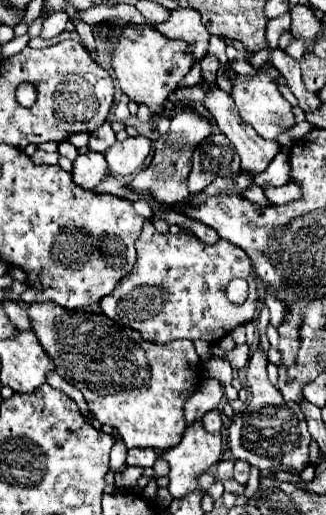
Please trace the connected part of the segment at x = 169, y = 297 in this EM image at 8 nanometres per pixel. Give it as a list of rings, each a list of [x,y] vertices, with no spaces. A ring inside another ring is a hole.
[[[146,223],[136,241],[136,251],[138,259],[132,273],[120,279],[114,293],[100,301],[100,311],[116,323],[126,323],[126,327],[138,331],[142,339],[160,345],[174,339],[204,339],[208,343],[218,343],[234,327],[254,319],[258,283],[252,261],[240,247],[224,239],[206,245],[186,231],[178,235],[160,235],[152,223]],[[236,277],[250,283],[250,295],[242,305],[226,297],[226,285]]]

